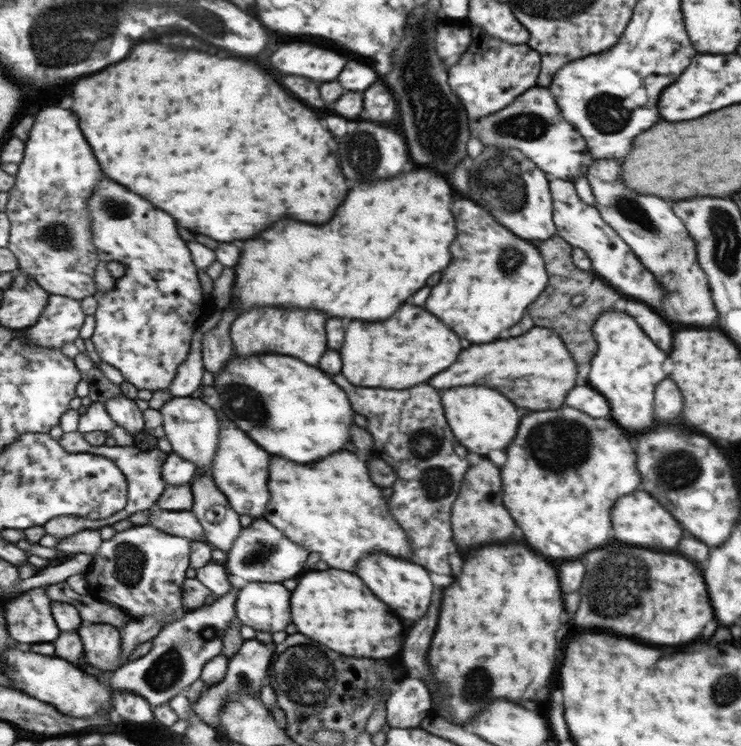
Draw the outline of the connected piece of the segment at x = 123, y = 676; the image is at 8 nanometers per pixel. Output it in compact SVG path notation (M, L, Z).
M231 584L230 592L218 597L217 602L202 606L194 613L187 612L184 618L166 624L152 640L151 651L137 660L127 660L113 672L109 685L114 690L138 693L157 708L179 695L183 688L197 682L201 679L204 666L221 652L224 629L234 619L234 602L238 590Z

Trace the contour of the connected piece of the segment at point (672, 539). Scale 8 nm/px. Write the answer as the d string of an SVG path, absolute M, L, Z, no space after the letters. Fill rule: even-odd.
M635 492L627 498L619 500L619 506L615 506L615 538L631 544L631 546L643 546L649 550L673 550L681 538L679 524L671 518L671 514L661 508L649 494ZM635 542L651 542L651 544L635 544Z

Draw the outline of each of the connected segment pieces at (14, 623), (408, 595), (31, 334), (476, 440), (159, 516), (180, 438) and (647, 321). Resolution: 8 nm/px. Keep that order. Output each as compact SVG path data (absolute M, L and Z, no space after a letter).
M47 586L24 592L19 600L8 600L5 614L11 638L19 644L55 642L62 631L55 621L53 604Z
M371 554L363 558L363 562L359 562L359 570L355 570L355 574L359 574L359 578L363 578L363 582L367 582L367 586L371 586L371 590L375 590L375 594L379 594L379 598L383 598L387 606L391 606L391 610L395 608L395 614L399 614L401 618L415 622L425 614L433 586L421 566L385 554Z
M50 295L43 316L35 326L25 328L25 337L31 345L62 349L65 343L80 337L86 315L80 300Z
M459 386L455 390L443 390L439 394L443 394L443 406L447 406L446 422L451 422L451 430L455 430L455 438L459 438L459 442L463 442L467 450L477 454L487 454L489 450L505 450L509 446L519 424L519 414L505 396L483 386Z
M155 504L150 512L152 516L149 525L181 538L191 538L193 541L206 540L204 524L192 511L167 511Z
M173 397L163 408L166 437L173 445L174 452L198 466L199 475L213 477L213 460L219 450L219 417L217 412L203 400L192 397Z
M625 302L621 308L625 314L635 319L639 324L639 328L645 332L645 336L649 336L653 342L659 342L659 346L663 346L663 350L671 350L671 328L667 326L667 322L655 314L649 306L639 304L639 302Z

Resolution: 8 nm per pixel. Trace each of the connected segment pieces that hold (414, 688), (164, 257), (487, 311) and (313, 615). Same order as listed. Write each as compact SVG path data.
M419 678L397 682L384 702L385 720L390 728L415 728L432 710L427 686Z
M103 178L103 184L99 184L99 190L95 190L89 202L89 210L99 258L127 265L125 276L116 280L111 291L98 291L94 296L99 302L95 314L96 330L91 338L95 351L101 361L121 370L126 380L137 389L169 390L179 366L191 352L191 342L196 330L206 319L203 310L209 303L209 295L199 282L191 250L179 236L177 220L171 214L155 208L149 200L141 198L135 192L129 192L125 186L109 178Z
M457 200L455 210L455 218L459 218L459 242L451 246L451 266L443 270L439 282L431 288L425 306L435 318L443 318L459 338L473 344L493 342L501 330L521 318L527 304L545 288L546 268L541 254L537 254L529 241L513 236L477 204Z
M343 570L307 572L301 576L291 592L291 620L299 634L345 656L387 658L399 652L403 642L401 624L391 610L355 574Z

